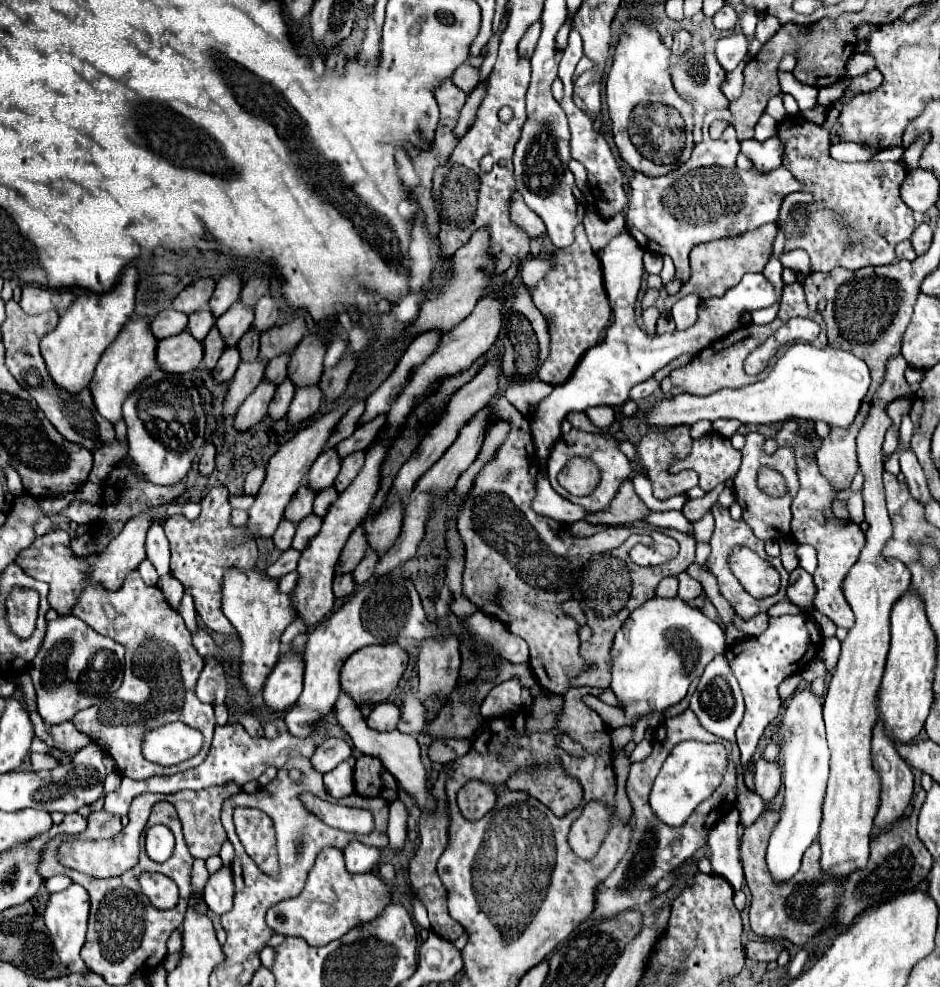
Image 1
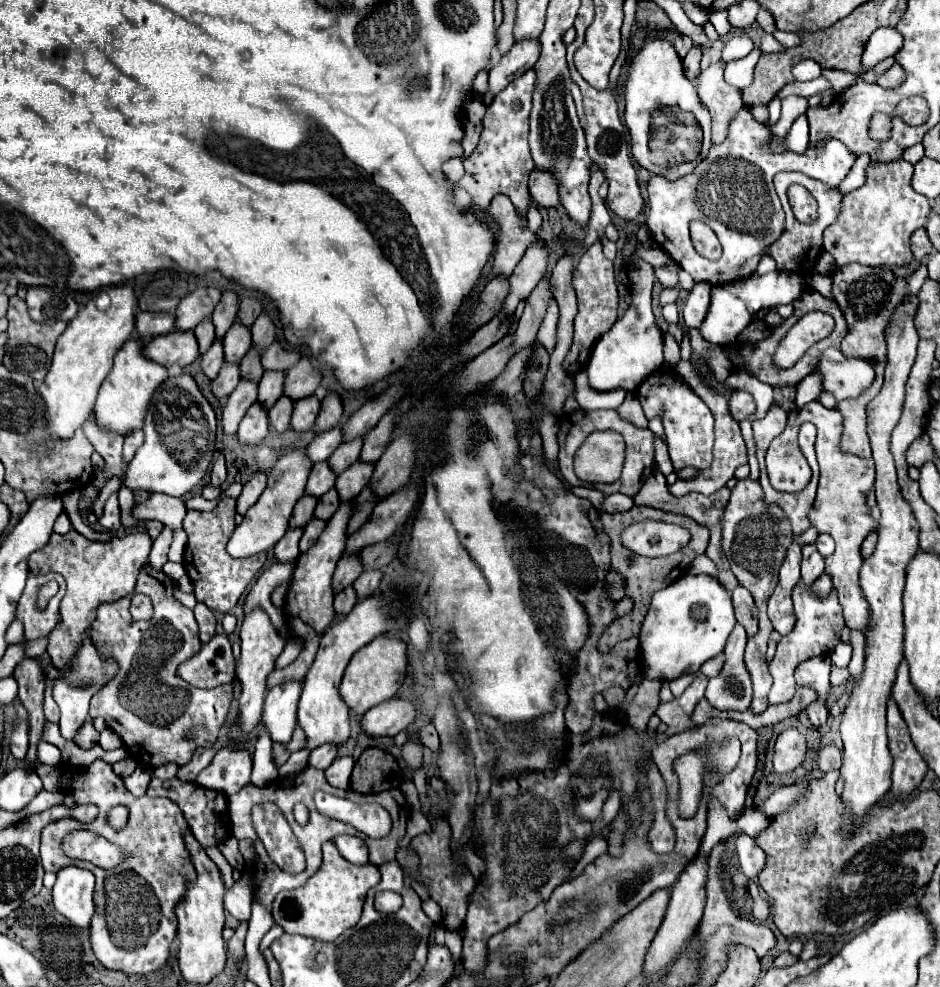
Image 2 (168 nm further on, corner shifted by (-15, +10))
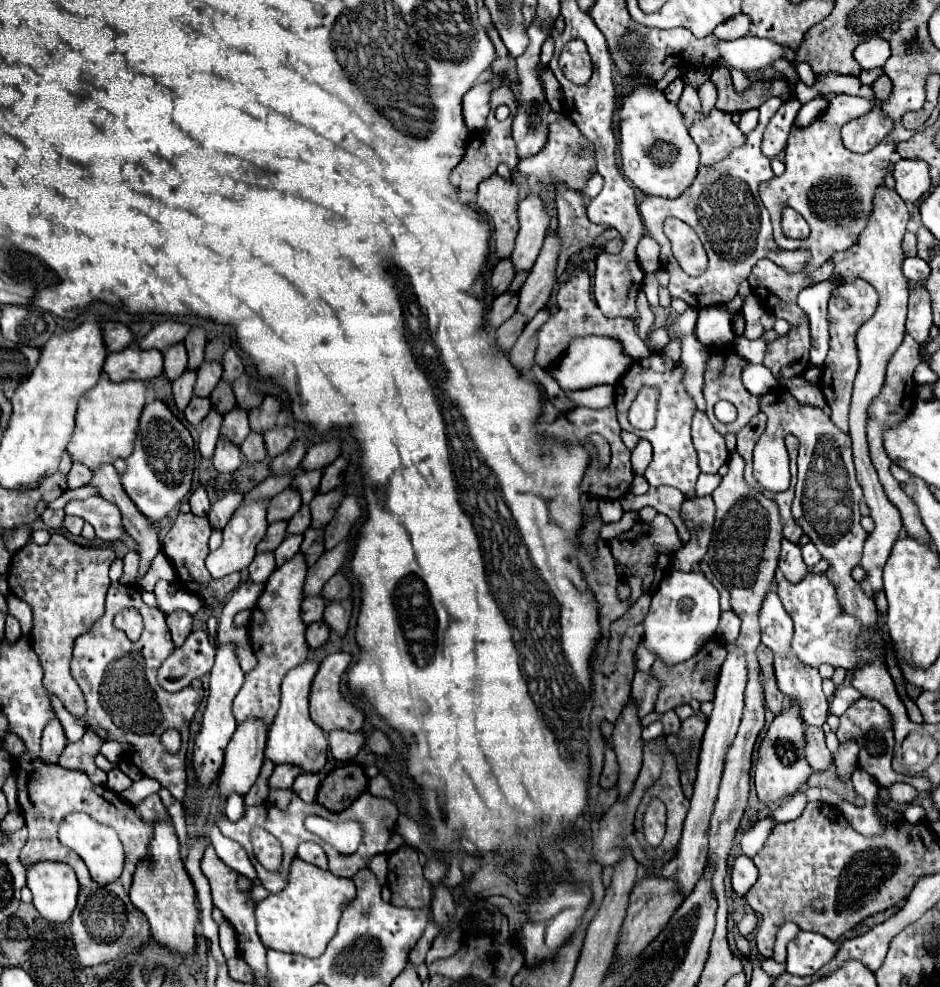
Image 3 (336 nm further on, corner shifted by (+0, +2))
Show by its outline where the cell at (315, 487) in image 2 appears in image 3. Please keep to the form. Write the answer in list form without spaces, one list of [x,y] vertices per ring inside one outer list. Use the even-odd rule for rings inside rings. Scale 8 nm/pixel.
[[[285,488],[277,496],[269,500],[267,506],[267,522],[277,522],[277,520],[289,520],[301,506],[301,496],[295,492],[295,488]]]

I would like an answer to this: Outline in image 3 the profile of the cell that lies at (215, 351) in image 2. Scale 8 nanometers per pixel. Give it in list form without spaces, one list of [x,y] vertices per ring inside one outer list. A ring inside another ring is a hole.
[[[185,372],[181,374],[181,378],[177,378],[173,382],[173,400],[179,412],[185,410],[185,406],[189,404],[189,400],[193,398],[193,386],[195,386],[197,374],[195,372]]]

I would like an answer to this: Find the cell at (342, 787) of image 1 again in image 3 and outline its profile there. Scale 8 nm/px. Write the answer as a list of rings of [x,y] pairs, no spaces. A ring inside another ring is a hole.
[[[303,772],[303,774],[299,774],[297,780],[293,782],[291,790],[297,792],[297,796],[301,796],[301,800],[305,800],[305,802],[315,802],[319,784],[321,784],[321,776],[319,776],[319,774],[307,774],[307,772]]]

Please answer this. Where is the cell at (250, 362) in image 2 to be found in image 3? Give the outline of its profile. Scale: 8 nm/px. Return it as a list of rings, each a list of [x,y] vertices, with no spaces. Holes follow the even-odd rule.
[[[219,382],[215,386],[215,390],[209,394],[209,400],[213,410],[217,410],[219,414],[227,414],[235,408],[235,396],[233,396],[231,384],[225,384],[225,382]]]

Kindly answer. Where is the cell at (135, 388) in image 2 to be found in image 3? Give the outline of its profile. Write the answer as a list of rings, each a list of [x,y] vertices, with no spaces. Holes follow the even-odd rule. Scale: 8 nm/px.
[[[105,374],[99,378],[95,388],[91,388],[77,408],[77,422],[67,452],[73,462],[87,466],[95,472],[101,464],[113,464],[117,458],[129,458],[133,452],[133,440],[137,438],[139,416],[147,402],[147,388],[141,380],[111,382]]]

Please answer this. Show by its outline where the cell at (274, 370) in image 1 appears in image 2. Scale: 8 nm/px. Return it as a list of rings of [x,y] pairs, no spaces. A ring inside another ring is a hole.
[[[266,372],[262,376],[258,386],[258,402],[264,404],[264,408],[272,408],[276,400],[282,396],[284,380],[286,380],[286,372]]]

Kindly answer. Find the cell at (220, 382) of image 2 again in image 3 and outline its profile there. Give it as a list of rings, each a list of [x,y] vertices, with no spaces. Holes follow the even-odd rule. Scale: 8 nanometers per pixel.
[[[193,396],[183,414],[185,414],[185,420],[187,420],[191,426],[197,426],[197,424],[201,424],[201,420],[209,414],[209,410],[211,410],[209,398],[197,398],[197,396]]]

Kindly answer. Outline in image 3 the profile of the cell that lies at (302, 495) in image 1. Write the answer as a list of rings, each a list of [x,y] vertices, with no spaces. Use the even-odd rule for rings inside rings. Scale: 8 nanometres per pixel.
[[[287,522],[269,524],[263,542],[259,542],[259,546],[257,546],[257,552],[273,552],[285,538],[285,526],[287,526]]]

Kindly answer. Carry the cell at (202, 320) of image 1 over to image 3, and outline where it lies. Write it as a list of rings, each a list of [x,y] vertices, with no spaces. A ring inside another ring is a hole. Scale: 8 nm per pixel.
[[[173,344],[163,352],[163,370],[169,380],[179,378],[187,368],[187,352],[183,344]]]

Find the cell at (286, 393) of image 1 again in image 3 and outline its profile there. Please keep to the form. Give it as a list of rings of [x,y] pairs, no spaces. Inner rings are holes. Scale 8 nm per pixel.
[[[249,434],[239,448],[241,448],[241,454],[245,456],[245,460],[247,460],[249,464],[263,462],[265,456],[267,456],[265,444],[263,444],[263,434]]]

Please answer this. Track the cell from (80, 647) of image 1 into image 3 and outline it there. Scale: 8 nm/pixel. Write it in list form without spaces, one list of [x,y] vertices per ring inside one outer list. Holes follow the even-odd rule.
[[[55,718],[43,730],[43,738],[41,738],[41,760],[45,764],[57,764],[57,760],[59,760],[65,744],[67,744],[67,738],[63,734],[63,728],[61,728],[59,720]]]

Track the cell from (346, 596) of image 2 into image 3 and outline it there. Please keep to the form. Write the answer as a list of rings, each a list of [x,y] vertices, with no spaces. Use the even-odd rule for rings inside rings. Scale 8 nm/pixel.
[[[315,622],[315,624],[309,624],[307,626],[307,632],[305,632],[305,640],[307,640],[307,646],[311,650],[315,648],[321,648],[329,638],[329,628],[323,624],[323,622]]]

